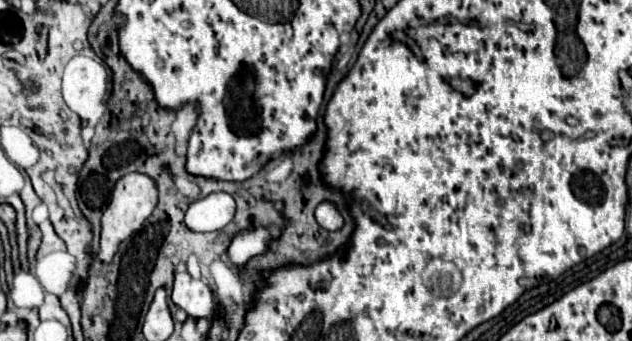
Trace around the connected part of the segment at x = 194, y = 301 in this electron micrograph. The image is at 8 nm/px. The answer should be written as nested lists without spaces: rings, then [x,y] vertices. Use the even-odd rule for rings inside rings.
[[[175,271],[171,301],[181,307],[191,319],[213,317],[217,309],[217,299],[211,287],[199,279],[193,279],[189,273]]]

